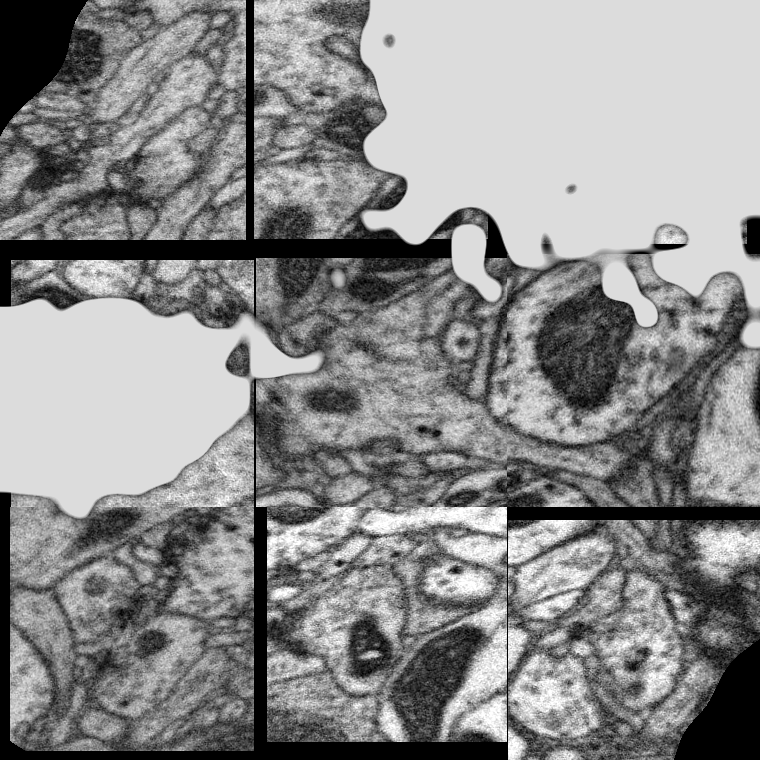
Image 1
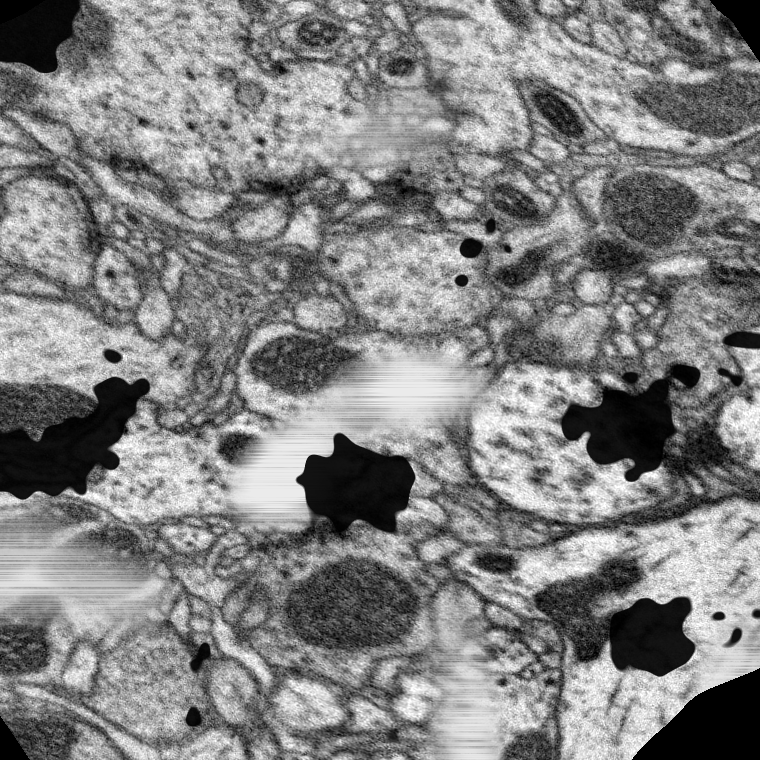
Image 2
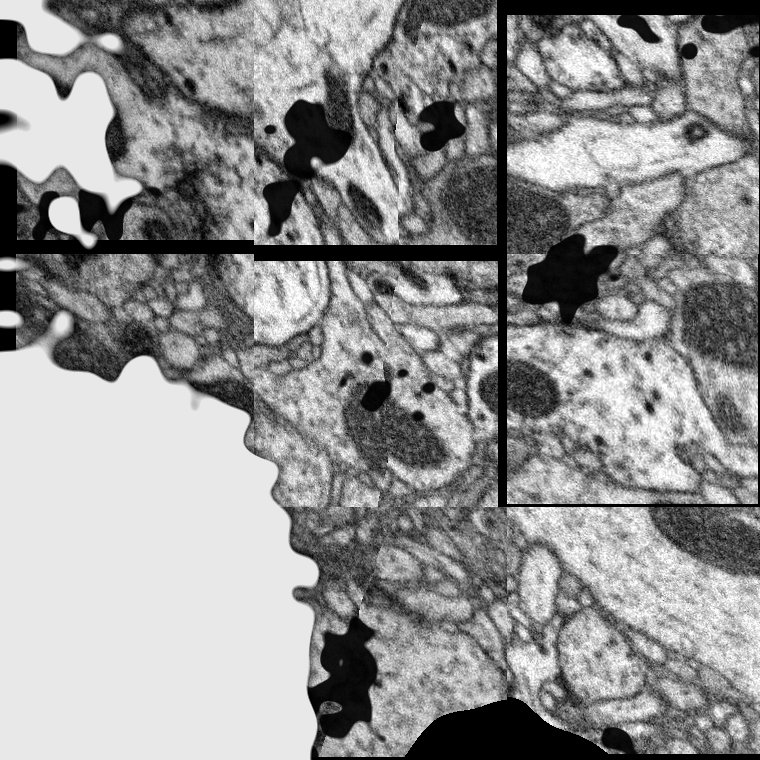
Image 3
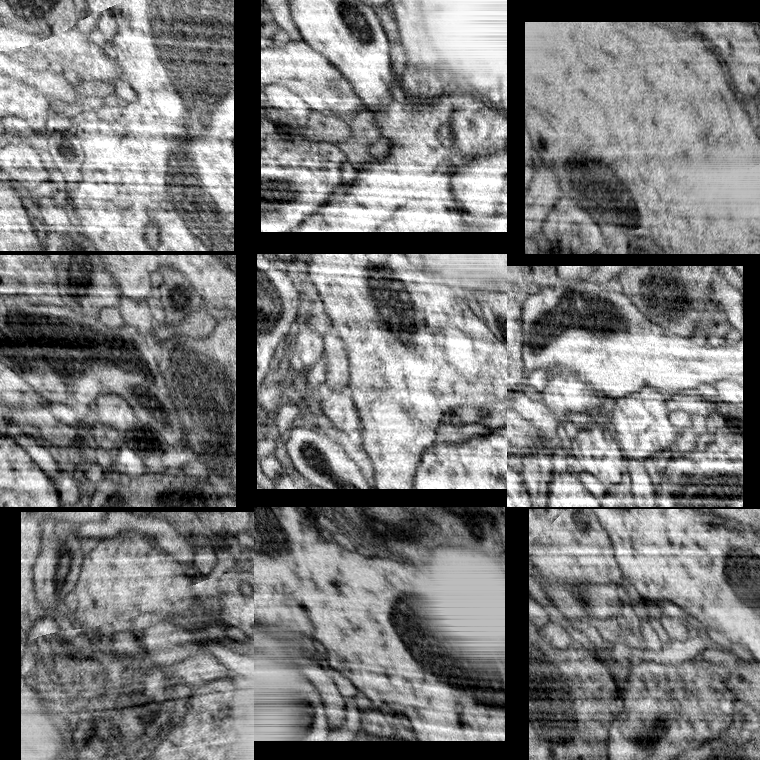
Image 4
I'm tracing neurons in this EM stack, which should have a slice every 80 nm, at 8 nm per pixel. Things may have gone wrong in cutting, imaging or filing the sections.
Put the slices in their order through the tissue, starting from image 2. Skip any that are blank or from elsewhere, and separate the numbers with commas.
2, 3, 4, 1

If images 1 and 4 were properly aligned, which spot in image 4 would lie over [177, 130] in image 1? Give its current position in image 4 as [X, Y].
[9, 92]

